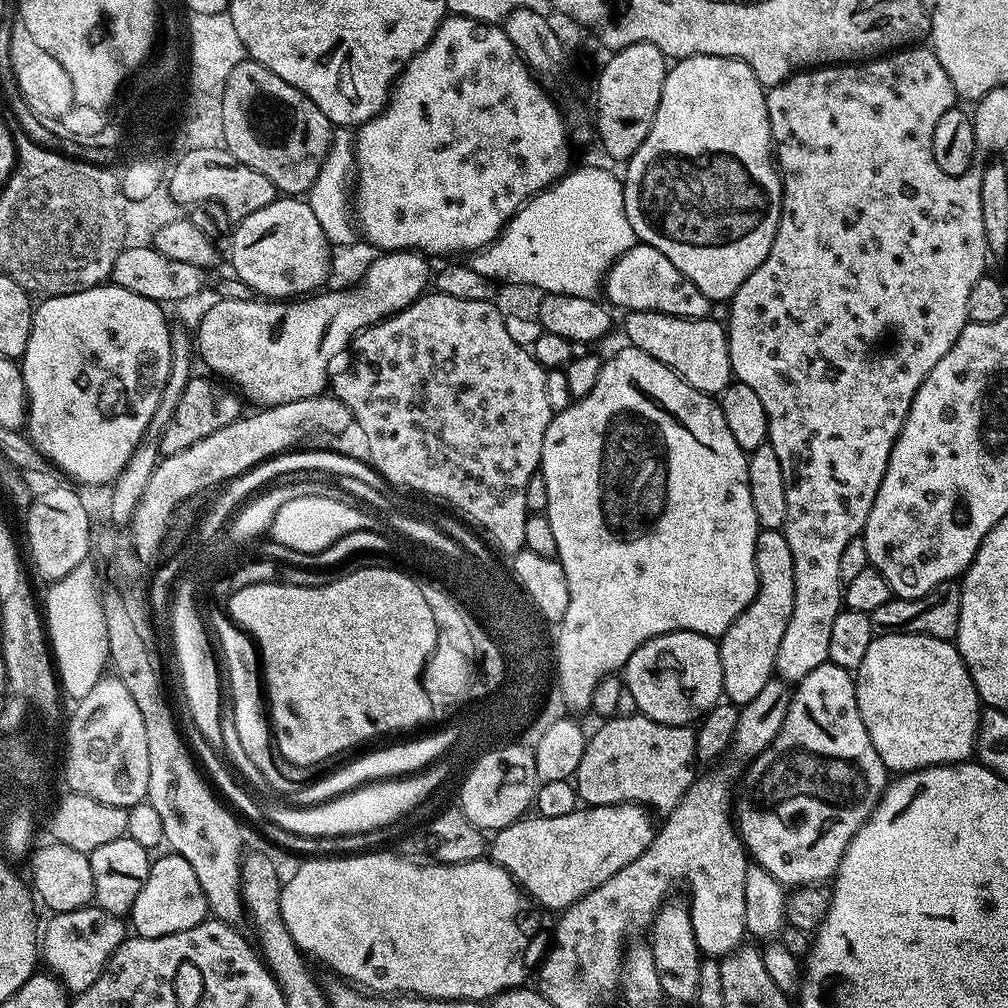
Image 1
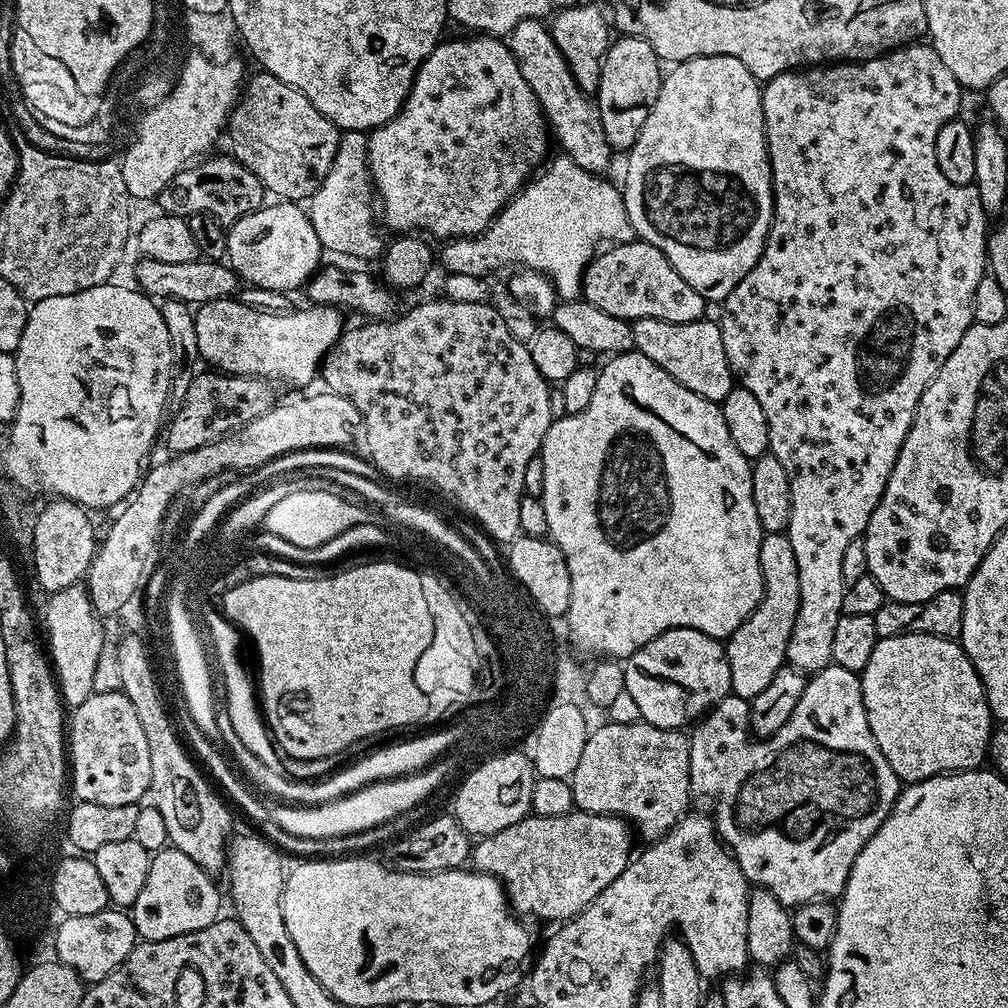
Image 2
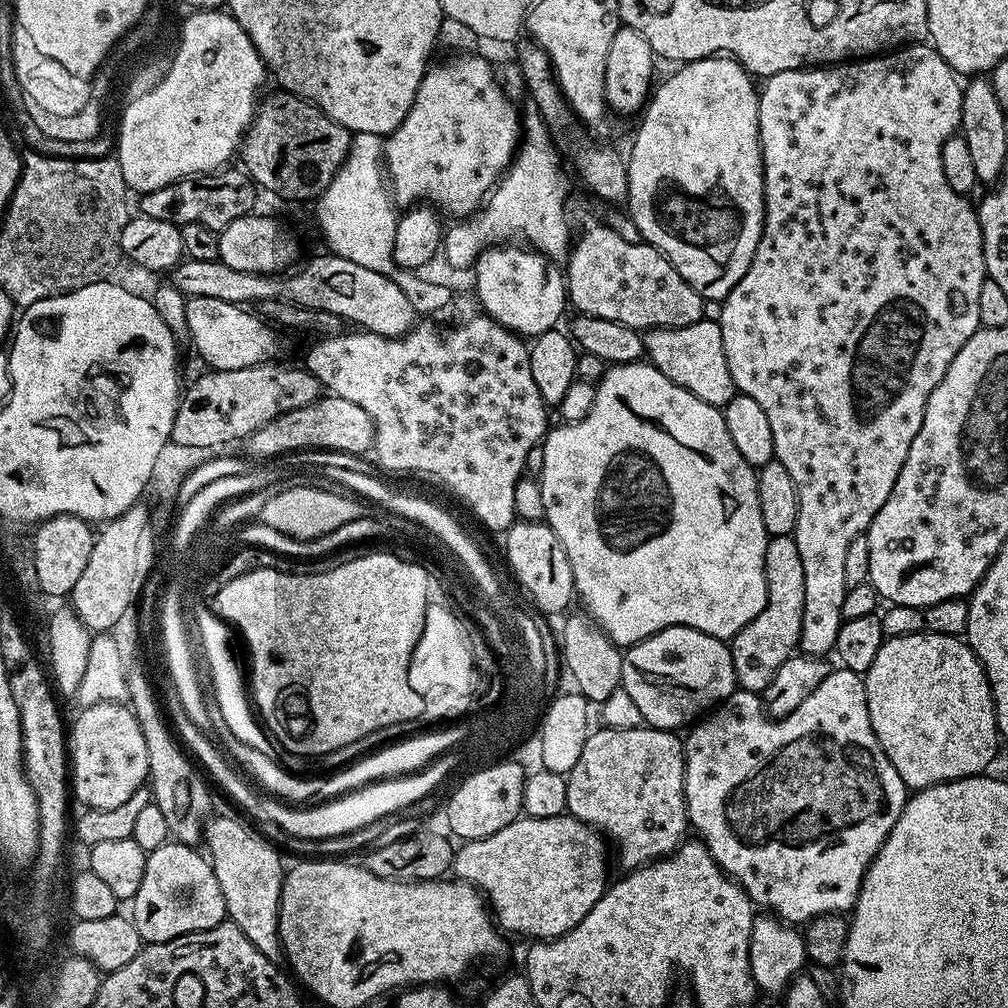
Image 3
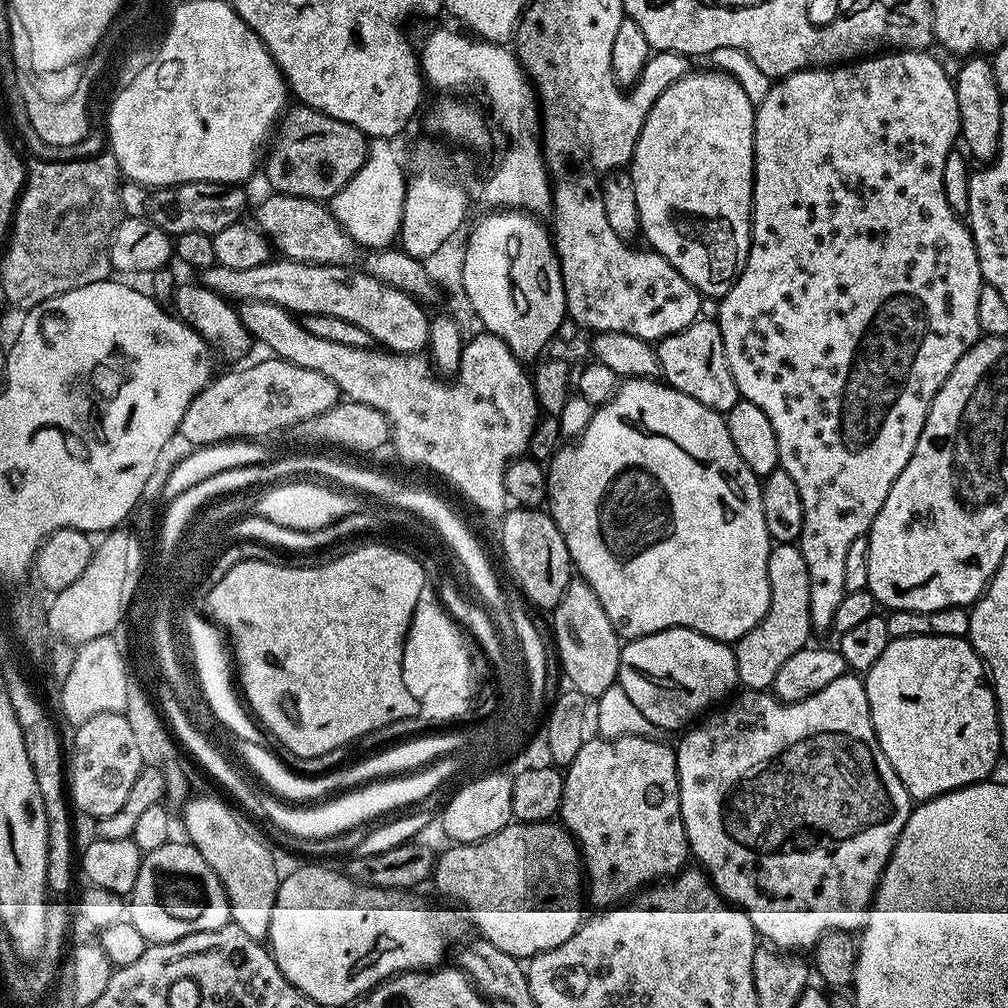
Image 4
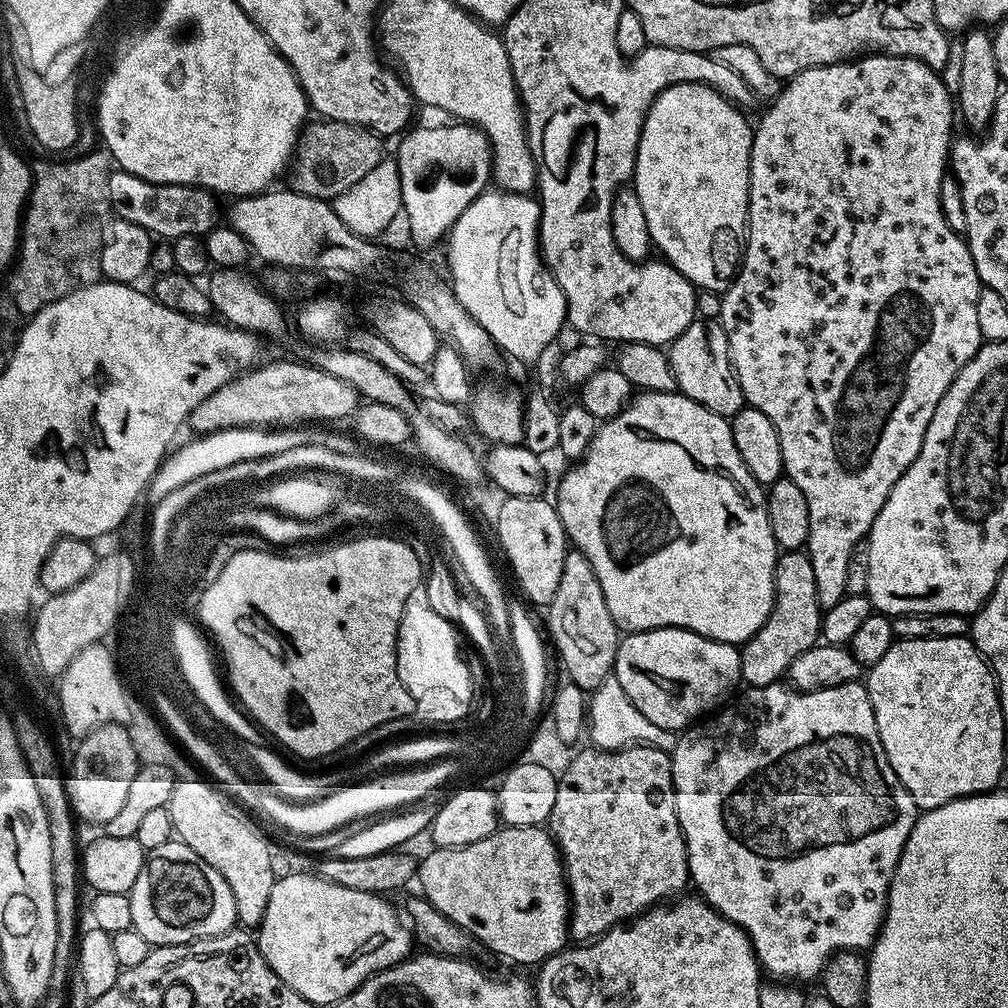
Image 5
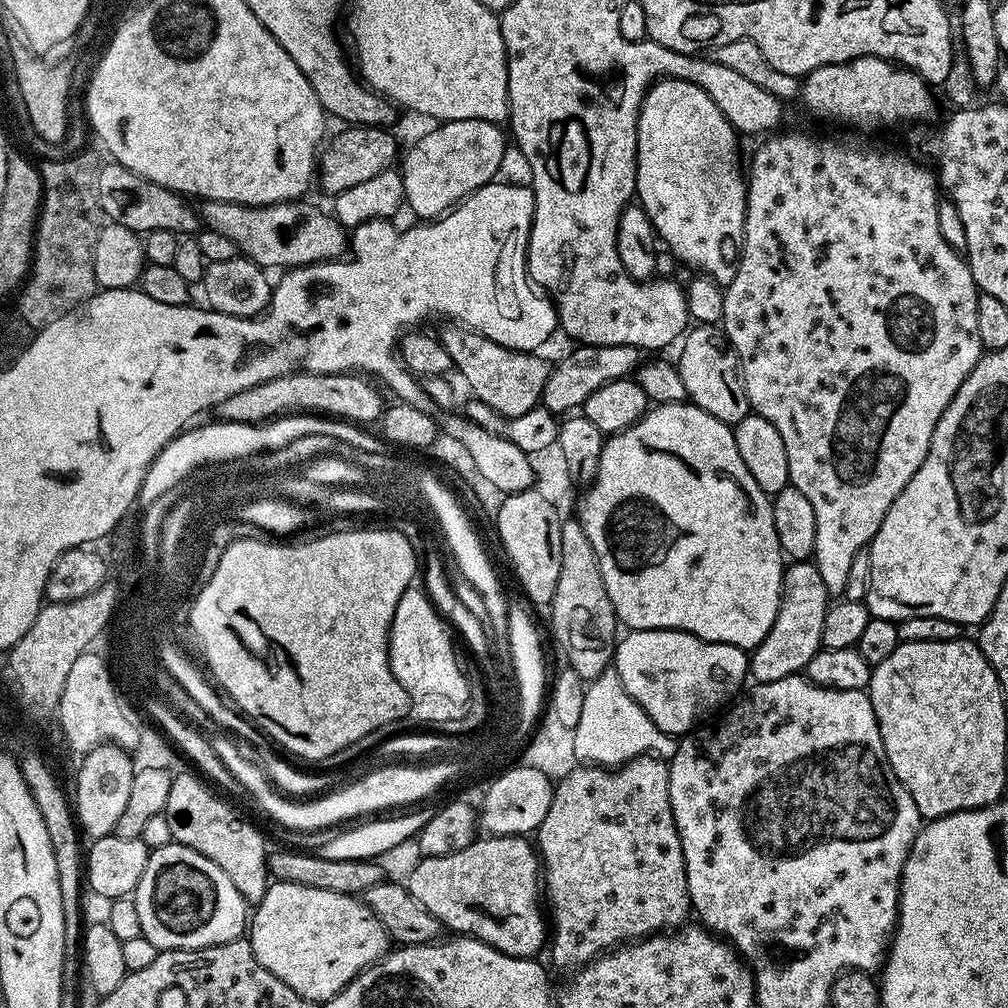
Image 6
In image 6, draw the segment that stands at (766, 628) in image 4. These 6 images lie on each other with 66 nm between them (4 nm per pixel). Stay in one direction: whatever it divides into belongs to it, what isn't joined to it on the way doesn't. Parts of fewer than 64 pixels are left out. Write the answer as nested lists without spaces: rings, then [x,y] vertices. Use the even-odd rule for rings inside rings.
[[[797,560],[785,567],[774,626],[770,626],[770,634],[766,634],[760,645],[750,652],[748,671],[755,683],[778,682],[807,669],[810,658],[814,658],[814,654],[821,650],[822,622],[826,622],[829,603],[830,593],[826,590],[826,582],[822,582],[822,574],[818,574],[815,563]]]

